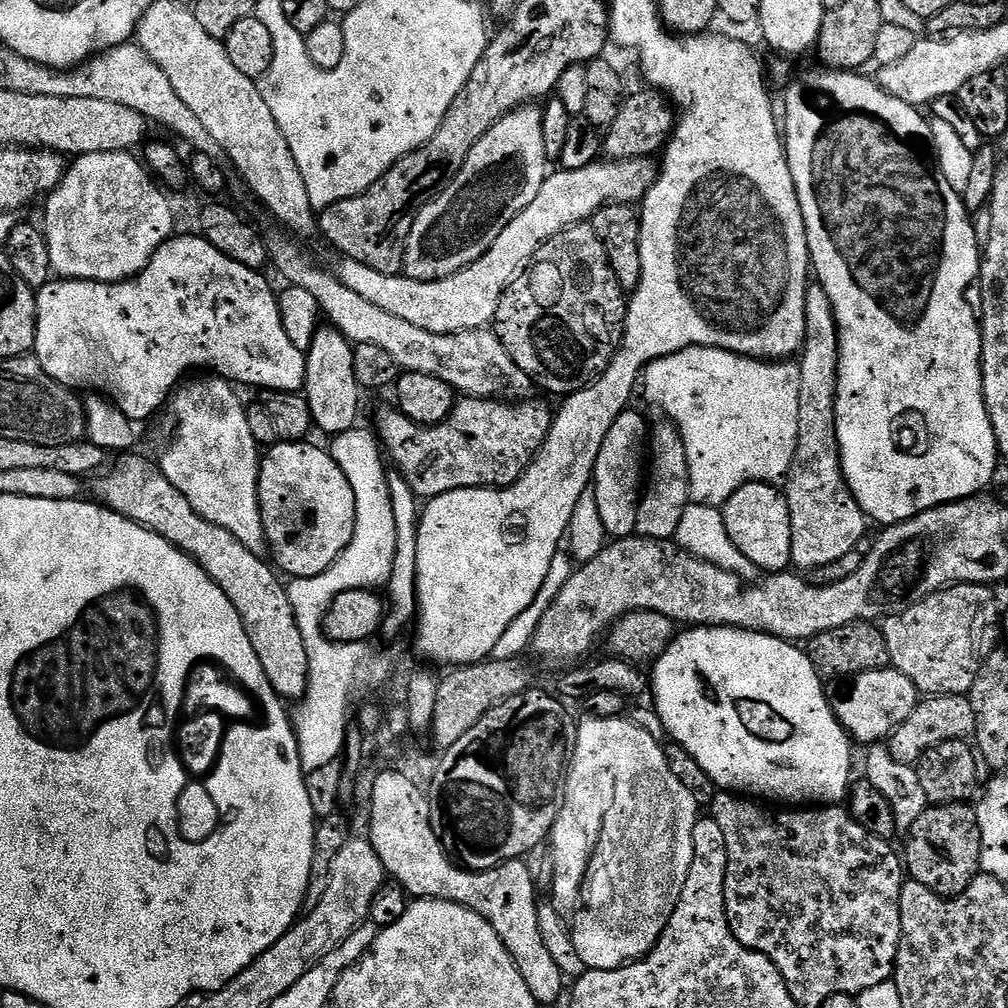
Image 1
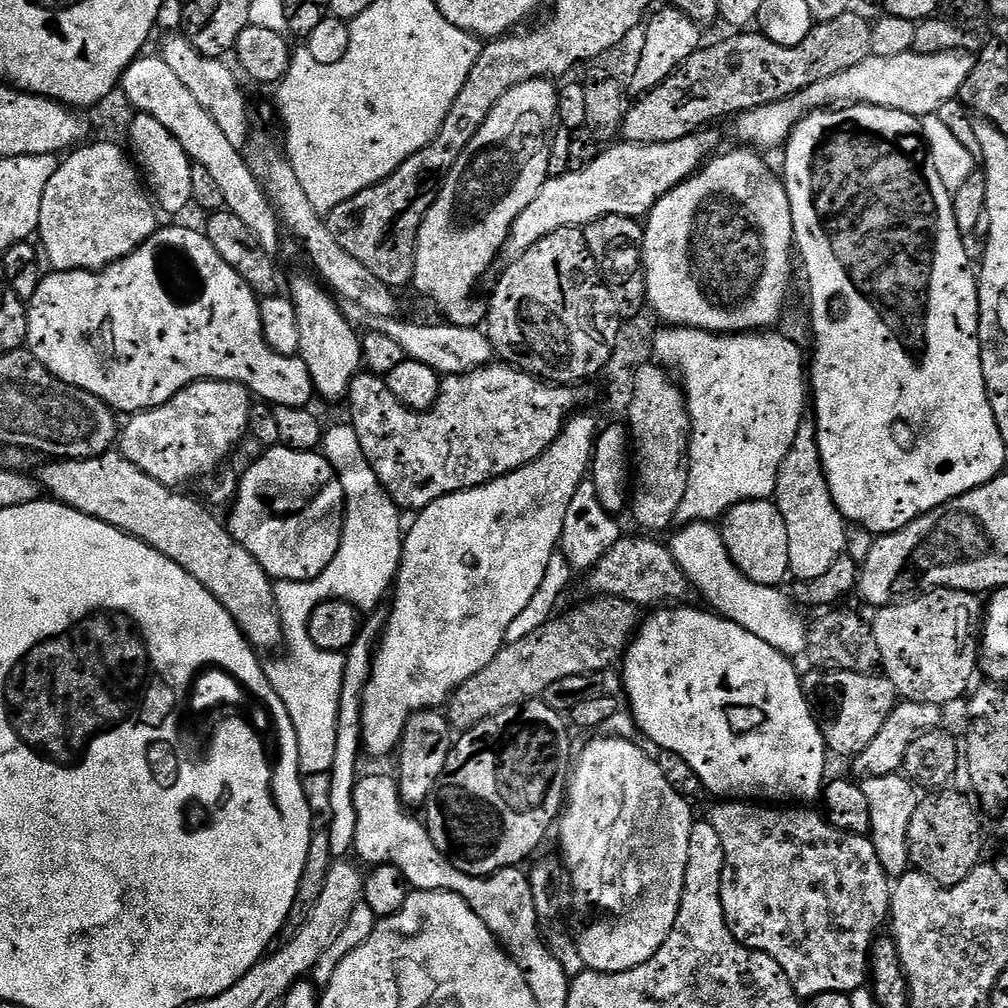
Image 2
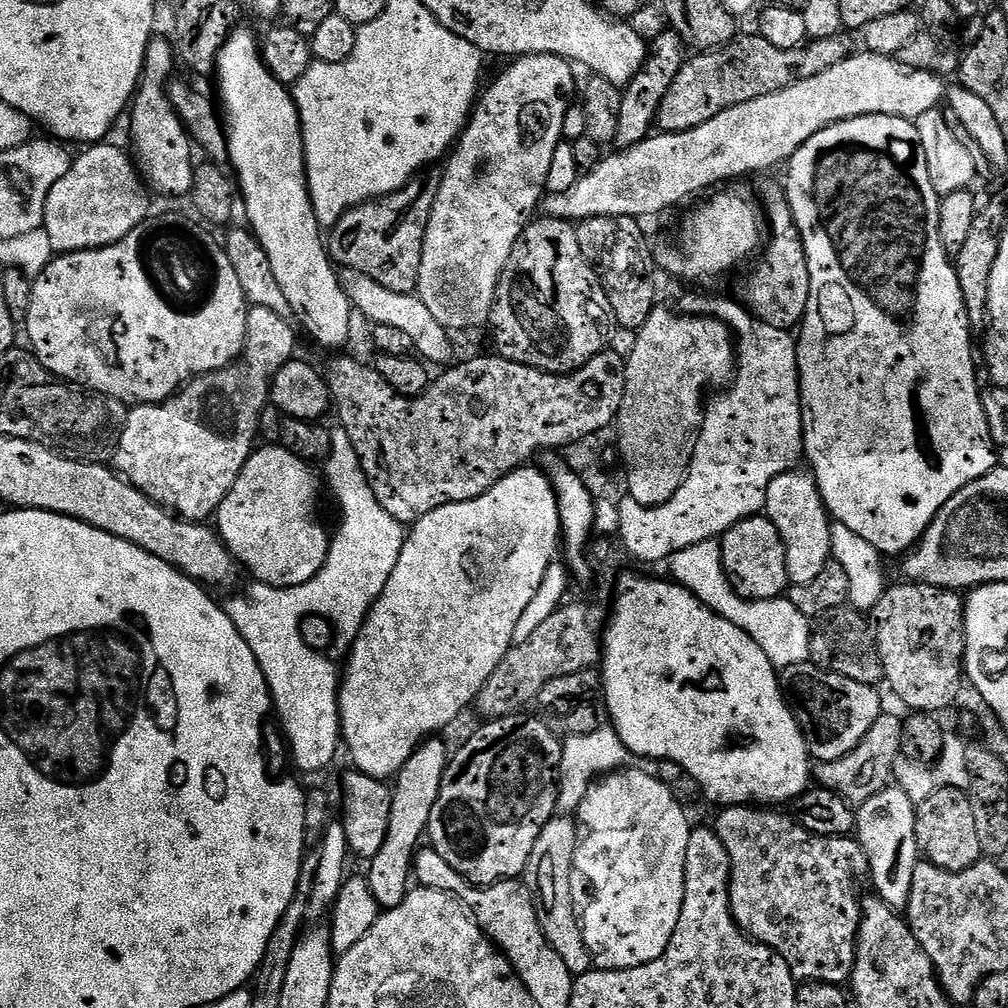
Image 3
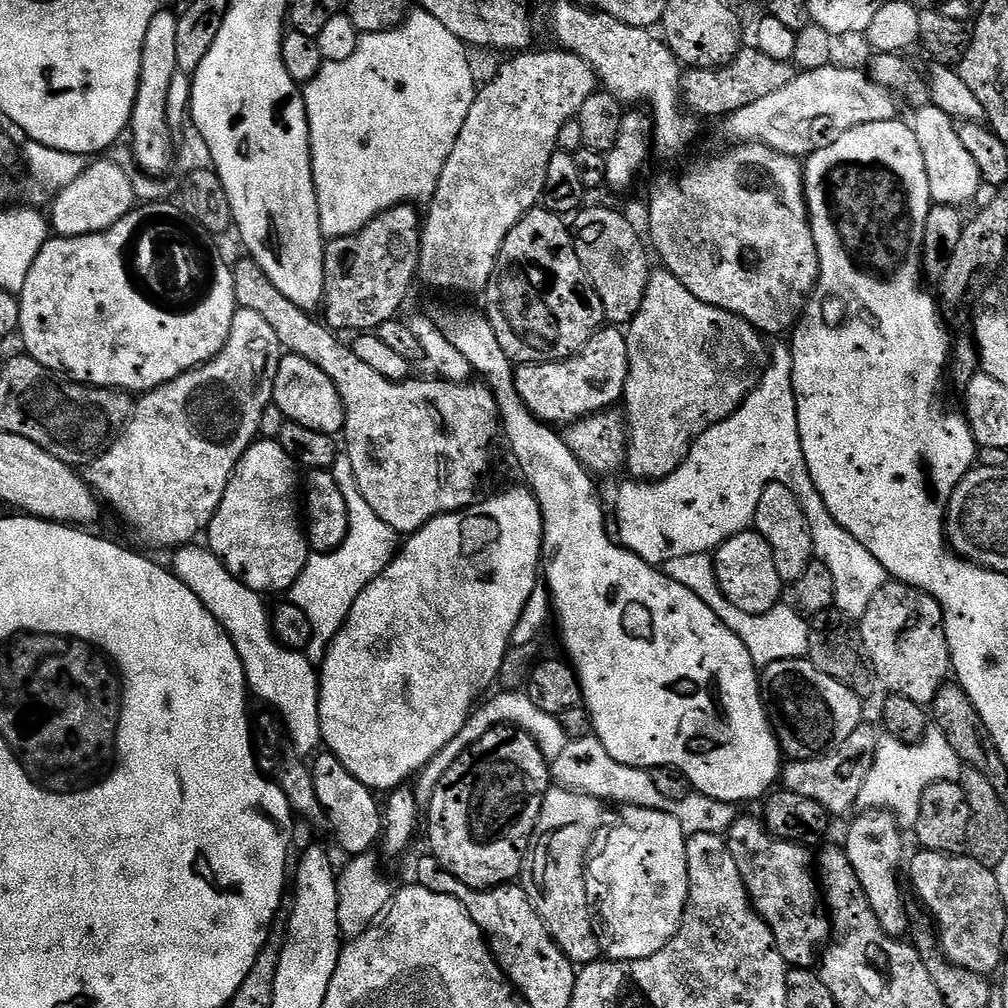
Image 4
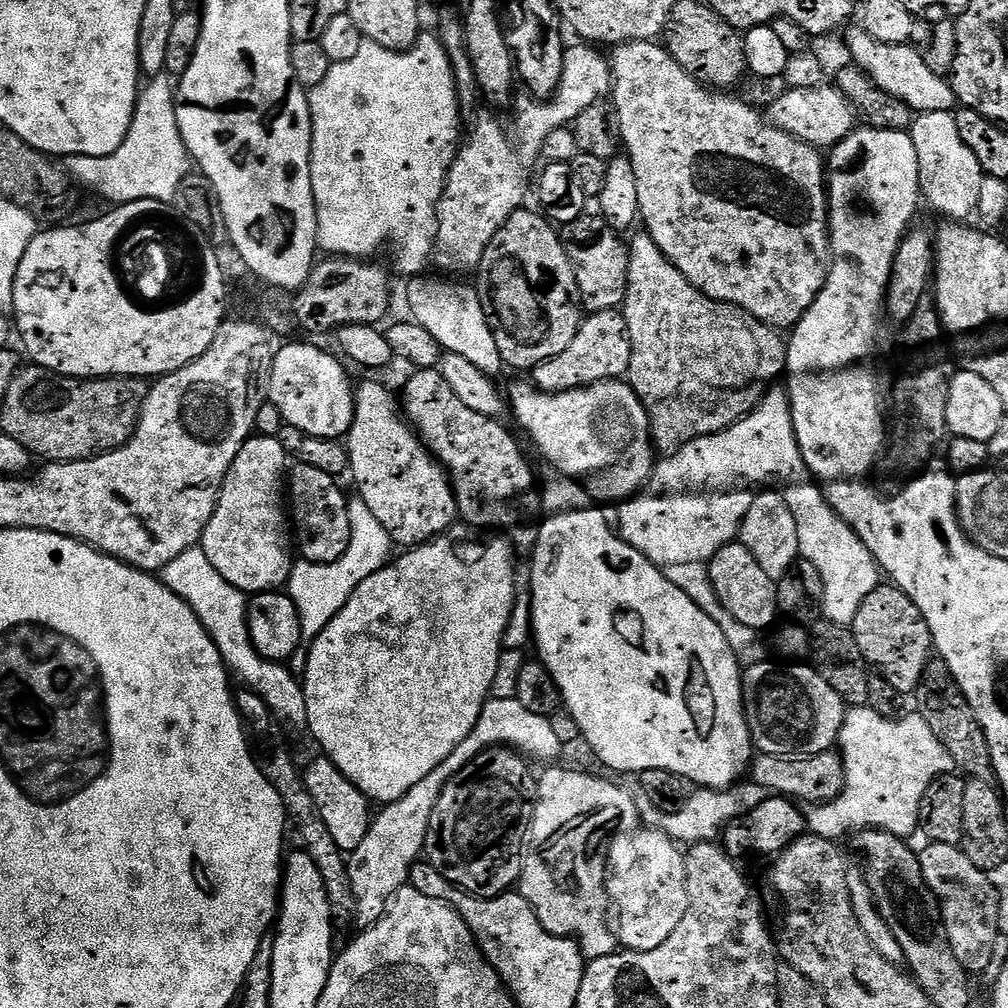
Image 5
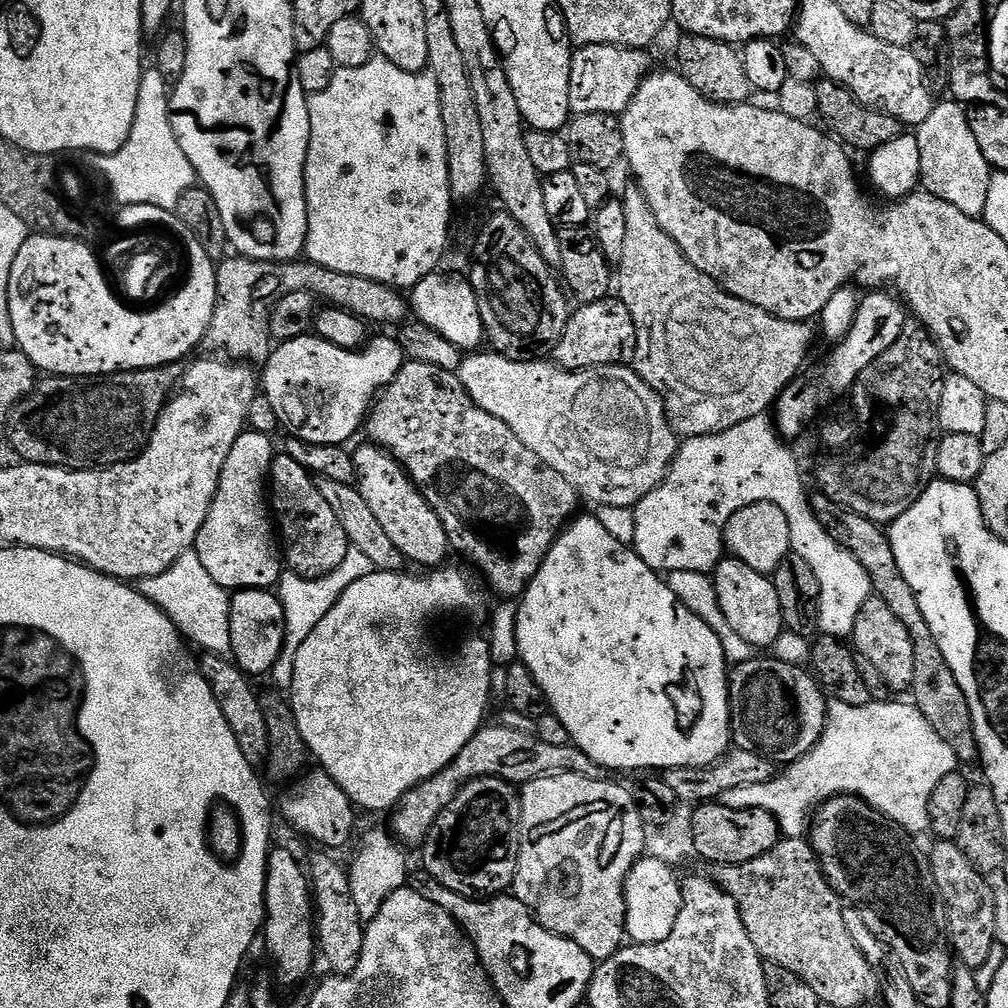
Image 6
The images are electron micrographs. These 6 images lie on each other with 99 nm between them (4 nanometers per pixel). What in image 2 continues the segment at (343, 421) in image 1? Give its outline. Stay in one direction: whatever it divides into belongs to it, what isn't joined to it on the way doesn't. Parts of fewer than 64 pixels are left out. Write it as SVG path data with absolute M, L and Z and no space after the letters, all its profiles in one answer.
M309 276L294 277L292 292L290 291L292 305L298 314L298 334L300 335L298 355L306 362L310 370L315 395L319 399L321 396L324 400L343 401L348 395L350 382L362 368L360 354L362 336L344 317L343 307L333 299L329 289L319 279Z

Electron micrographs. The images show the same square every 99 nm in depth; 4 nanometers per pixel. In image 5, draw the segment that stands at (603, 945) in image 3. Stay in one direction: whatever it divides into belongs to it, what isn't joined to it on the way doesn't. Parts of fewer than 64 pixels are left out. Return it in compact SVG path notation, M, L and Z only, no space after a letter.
M644 826L639 830L617 835L611 841L606 852L606 868L610 873L606 880L608 902L614 913L614 931L619 947L630 952L645 952L662 946L662 942L666 942L666 938L670 938L670 934L678 930L678 922L682 922L686 914L688 899L684 852L665 832Z

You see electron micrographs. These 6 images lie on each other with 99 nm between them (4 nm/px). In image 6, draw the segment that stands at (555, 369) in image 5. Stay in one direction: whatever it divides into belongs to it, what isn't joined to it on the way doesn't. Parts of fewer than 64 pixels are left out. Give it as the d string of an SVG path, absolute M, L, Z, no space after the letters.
M618 298L581 304L569 315L566 330L552 351L551 359L570 372L611 364L631 365L636 358L636 331L630 310Z

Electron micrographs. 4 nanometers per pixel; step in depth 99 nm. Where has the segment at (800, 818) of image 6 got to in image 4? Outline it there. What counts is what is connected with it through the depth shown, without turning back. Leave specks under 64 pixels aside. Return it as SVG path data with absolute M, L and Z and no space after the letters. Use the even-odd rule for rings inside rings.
M929 727L926 735L914 744L885 735L877 739L872 765L866 774L866 782L862 782L859 807L864 810L887 810L896 817L901 829L915 829L924 791L939 780L959 781L961 771L962 765L958 754L954 754L954 746L946 742L946 734L942 734L938 727ZM595 734L586 738L569 740L566 750L562 750L562 754L558 754L558 758L550 761L550 776L559 787L593 796L595 800L601 802L613 800L616 804L624 804L623 806L671 812L674 818L678 818L685 837L694 834L724 836L738 819L737 805L703 796L698 791L693 791L686 798L673 803L662 794L658 794L658 786L654 786L651 771L626 766L622 762L610 758L606 746L602 746L602 742Z

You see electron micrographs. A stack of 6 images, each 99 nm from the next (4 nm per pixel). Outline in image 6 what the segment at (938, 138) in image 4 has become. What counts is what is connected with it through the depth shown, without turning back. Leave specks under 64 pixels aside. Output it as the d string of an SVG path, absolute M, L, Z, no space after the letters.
M951 98L945 100L945 104L937 103L933 107L930 118L914 132L920 155L922 188L942 198L942 202L950 202L950 206L962 210L962 214L980 218L986 210L986 194L990 194L994 170L986 158L982 158L982 150L978 150L965 105Z

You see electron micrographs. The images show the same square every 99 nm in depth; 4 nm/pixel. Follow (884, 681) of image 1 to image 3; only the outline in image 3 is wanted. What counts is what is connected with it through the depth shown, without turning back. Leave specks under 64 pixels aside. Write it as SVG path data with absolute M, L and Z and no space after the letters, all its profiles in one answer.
M811 662L786 666L779 669L778 675L784 700L804 733L808 755L813 761L829 764L838 758L846 758L882 715L880 696L873 685L823 672Z

